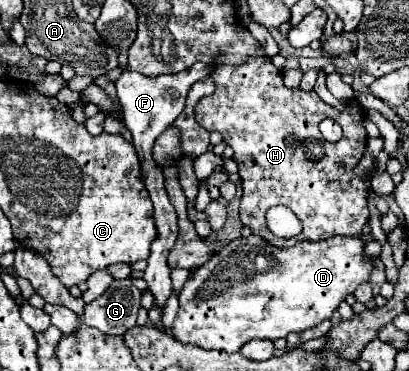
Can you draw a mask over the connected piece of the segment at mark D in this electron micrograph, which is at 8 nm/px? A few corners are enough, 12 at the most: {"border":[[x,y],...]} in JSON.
{"border":[[238,237],[168,331],[238,353],[306,331],[370,279],[358,237]]}

